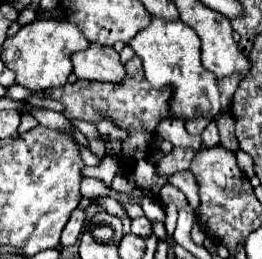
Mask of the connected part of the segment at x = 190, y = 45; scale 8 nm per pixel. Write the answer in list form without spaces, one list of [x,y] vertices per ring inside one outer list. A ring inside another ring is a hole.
[[[152,19],[152,23],[146,29],[138,31],[138,35],[128,45],[142,59],[142,67],[148,83],[154,89],[164,89],[166,85],[172,89],[172,97],[170,97],[172,117],[184,121],[190,121],[194,117],[214,119],[222,111],[218,79],[208,69],[202,69],[198,35],[182,21],[168,23],[168,21]]]

